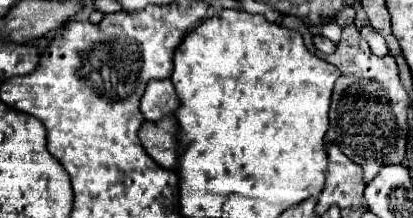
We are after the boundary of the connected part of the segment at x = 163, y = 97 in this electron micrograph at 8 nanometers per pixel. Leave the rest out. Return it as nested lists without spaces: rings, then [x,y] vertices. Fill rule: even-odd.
[[[169,79],[151,81],[141,97],[141,113],[147,121],[159,121],[179,109],[179,97]]]

